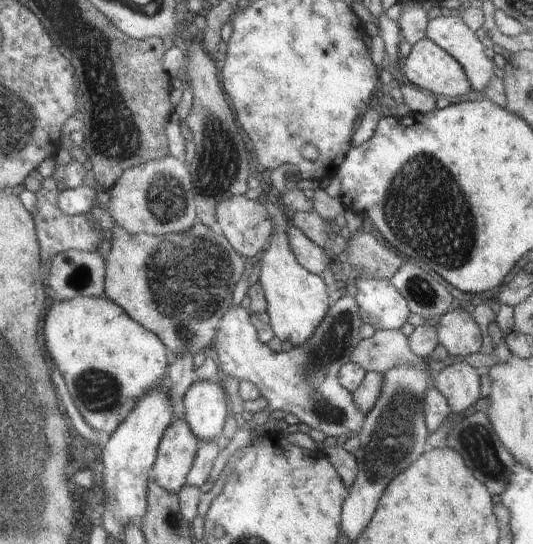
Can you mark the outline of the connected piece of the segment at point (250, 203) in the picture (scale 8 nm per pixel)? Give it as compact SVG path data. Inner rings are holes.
M245 195L226 197L215 207L215 211L218 213L215 228L225 235L232 247L240 252L240 255L254 261L263 253L263 249L271 238L273 223L261 199L251 200Z

